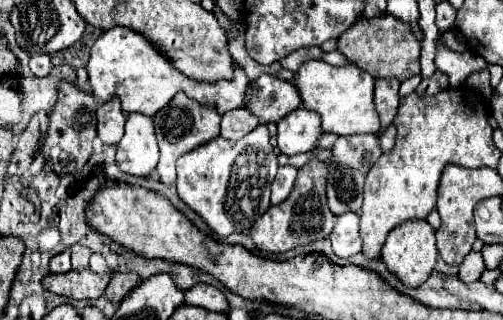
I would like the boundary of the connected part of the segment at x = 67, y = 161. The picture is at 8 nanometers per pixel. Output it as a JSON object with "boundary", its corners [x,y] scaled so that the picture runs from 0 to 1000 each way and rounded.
{"boundary":[[[119,259],[119,328],[99,353],[99,397],[80,441],[91,516],[115,541],[155,541],[183,484],[183,441],[191,428],[191,316],[179,291],[163,291],[143,259]]]}

